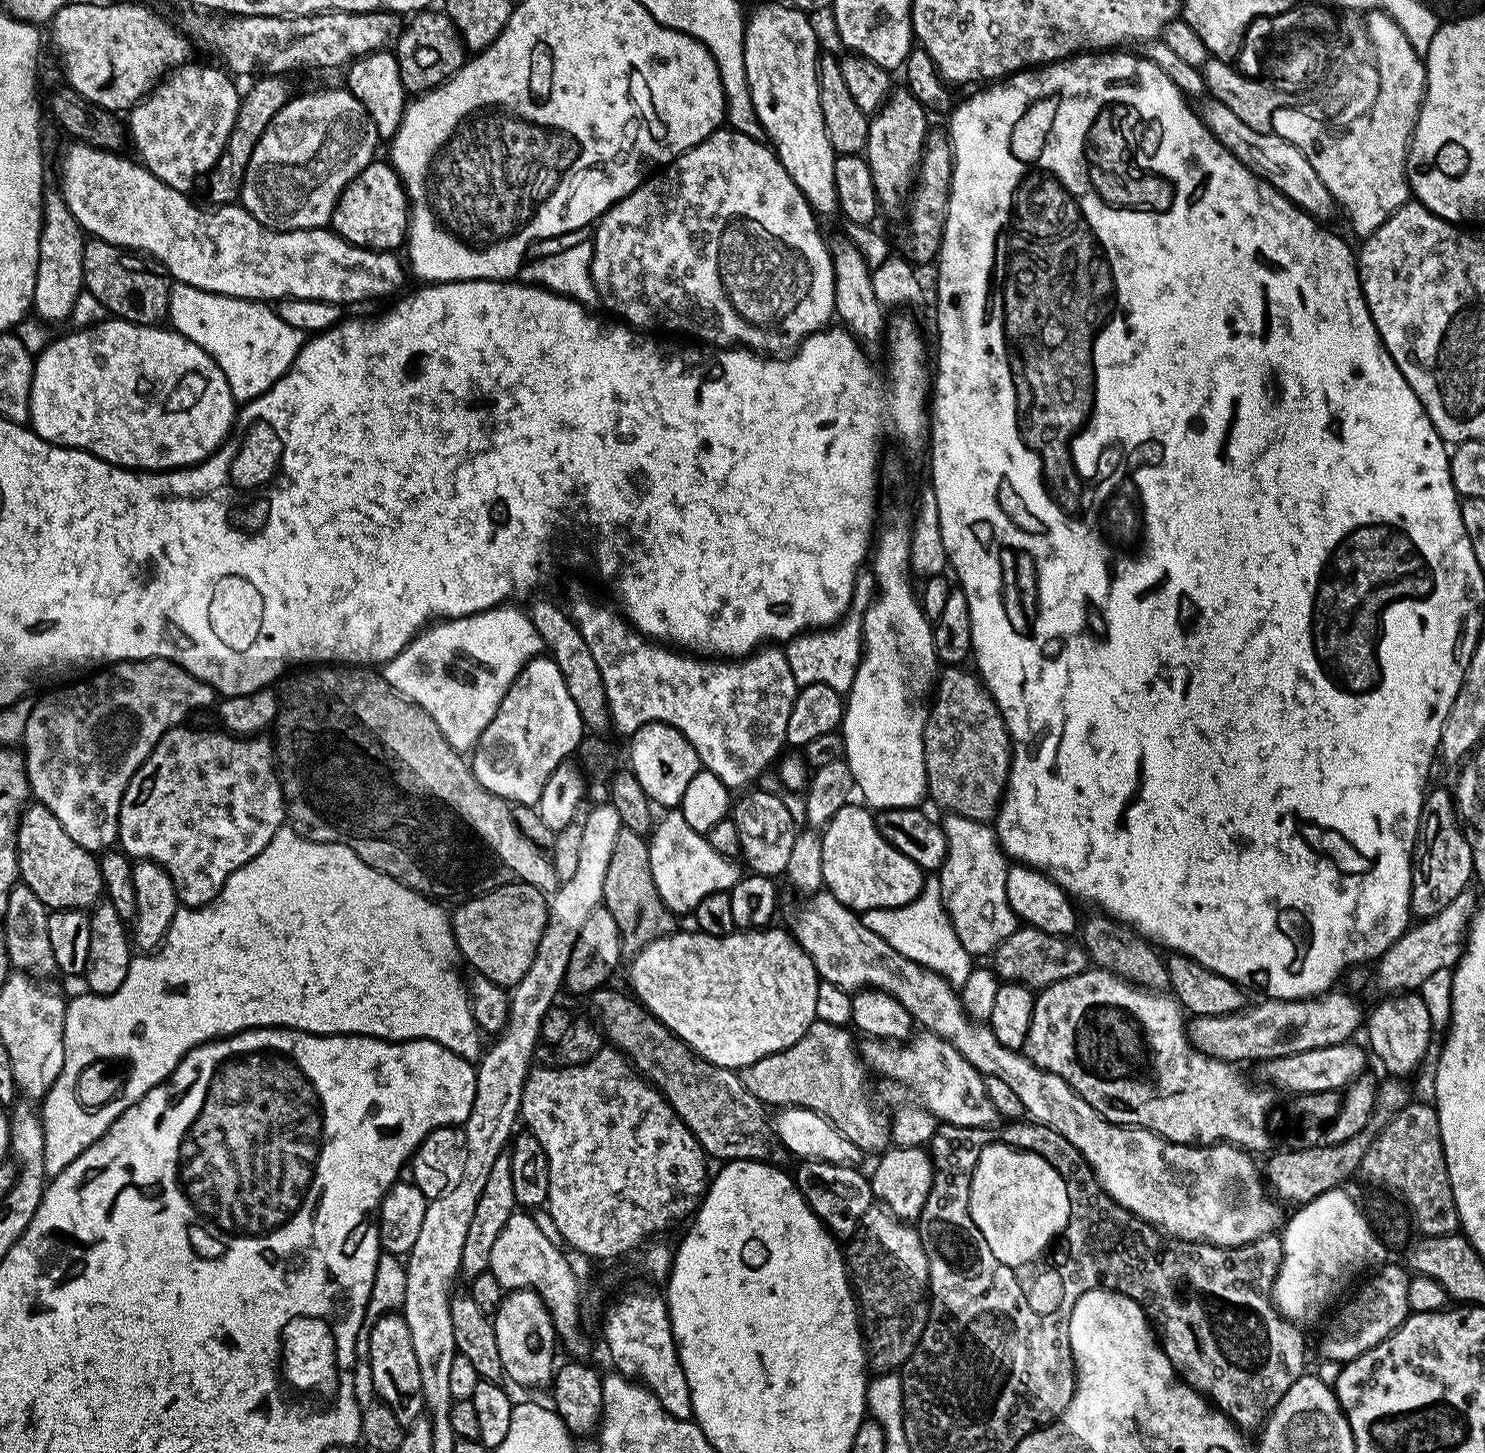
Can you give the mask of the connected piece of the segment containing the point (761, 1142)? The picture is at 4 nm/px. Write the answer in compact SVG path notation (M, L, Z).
M612 987L599 988L590 996L607 1043L624 1053L633 1068L668 1099L709 1157L717 1156L720 1162L767 1161L772 1144L774 1148L770 1116L764 1113L765 1105L742 1086L739 1075L733 1069L719 1068L697 1056L667 1026L655 1020L639 1000Z

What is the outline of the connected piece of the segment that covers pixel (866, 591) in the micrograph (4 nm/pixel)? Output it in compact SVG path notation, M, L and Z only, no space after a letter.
M862 568L856 573L854 594L847 615L831 629L817 629L811 634L801 634L795 640L787 641L786 655L790 662L790 674L794 674L797 685L825 684L834 686L842 694L852 688L856 665L863 652L864 611L875 599L876 579L871 569Z

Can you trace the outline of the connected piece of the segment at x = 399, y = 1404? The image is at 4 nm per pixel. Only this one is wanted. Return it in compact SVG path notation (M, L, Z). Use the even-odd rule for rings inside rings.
M389 1314L373 1319L366 1335L375 1395L383 1404L390 1406L390 1410L394 1410L394 1418L398 1418L400 1424L410 1425L426 1412L422 1398L422 1377L418 1374L418 1357L414 1355L414 1342L410 1342L410 1326L406 1326L403 1315Z

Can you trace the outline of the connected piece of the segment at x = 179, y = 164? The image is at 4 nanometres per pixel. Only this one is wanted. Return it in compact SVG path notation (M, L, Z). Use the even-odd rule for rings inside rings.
M185 63L167 78L161 79L156 87L137 102L126 116L126 132L130 144L136 147L139 163L156 175L166 186L185 194L191 193L192 183L203 177L218 162L230 130L234 130L234 118L238 114L241 93L236 92L237 81L227 71L203 68L200 64Z

